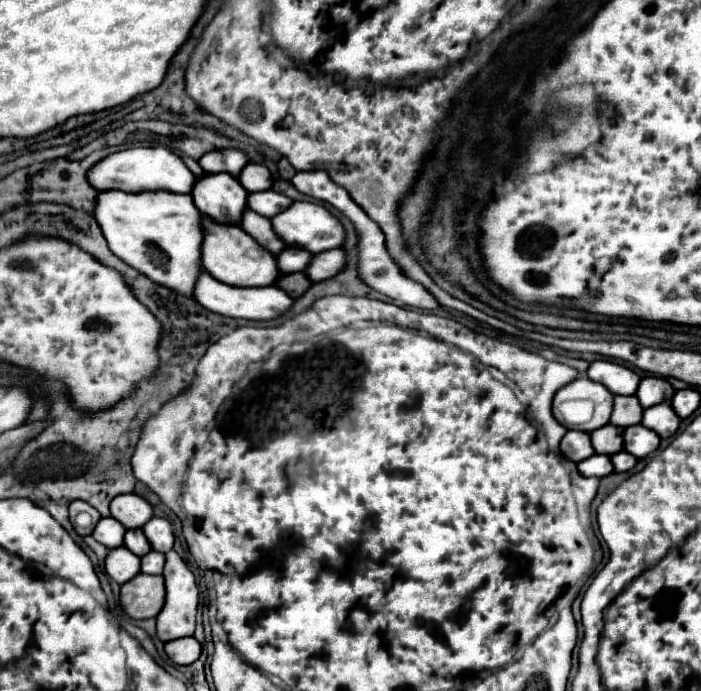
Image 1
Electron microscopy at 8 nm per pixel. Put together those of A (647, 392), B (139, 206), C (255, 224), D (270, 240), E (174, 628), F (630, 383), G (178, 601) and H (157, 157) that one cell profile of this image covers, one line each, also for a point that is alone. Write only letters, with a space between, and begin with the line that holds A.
A
B
C D
E G
F
H

